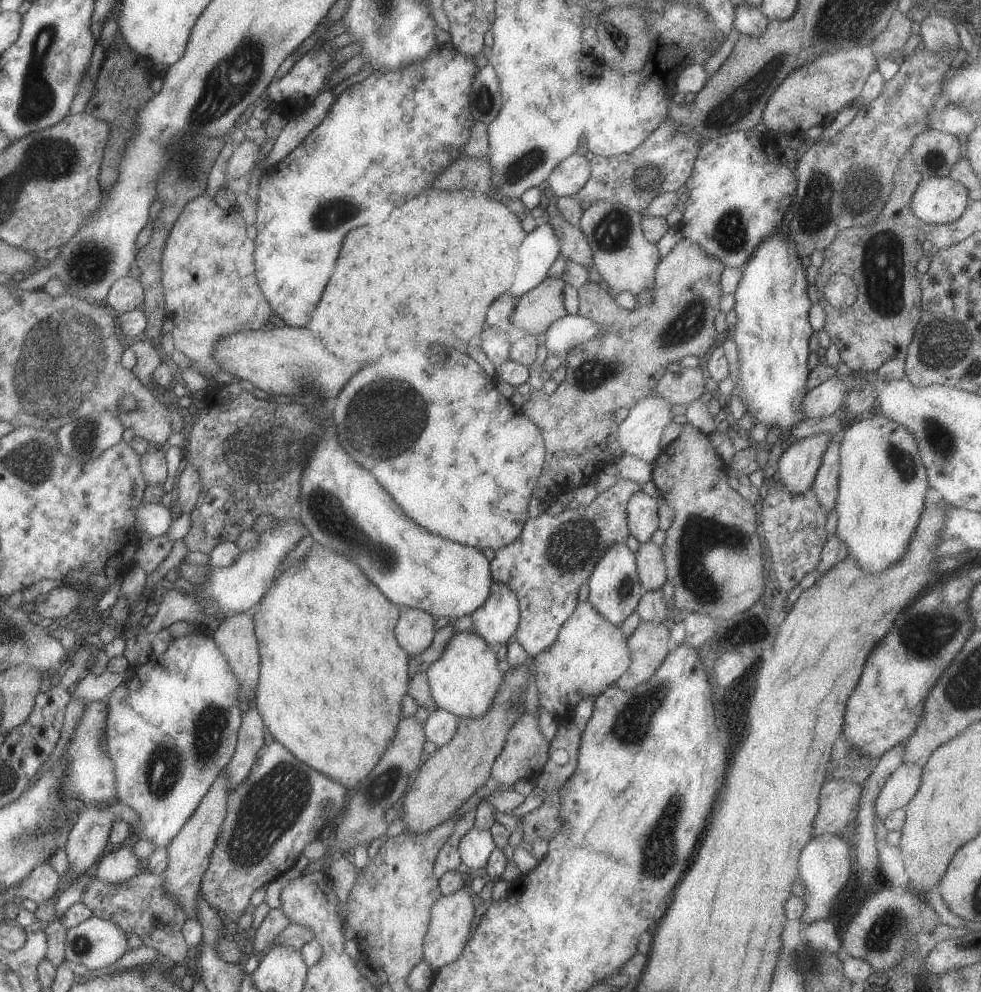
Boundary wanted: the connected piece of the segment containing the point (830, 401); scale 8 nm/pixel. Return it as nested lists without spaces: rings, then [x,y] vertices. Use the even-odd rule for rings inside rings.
[[[834,376],[804,395],[802,414],[804,419],[827,417],[836,413],[844,404],[847,390],[840,377]]]

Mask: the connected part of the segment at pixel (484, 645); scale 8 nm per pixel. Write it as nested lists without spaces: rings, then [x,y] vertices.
[[[472,631],[456,632],[442,657],[427,670],[431,693],[438,708],[460,718],[475,719],[484,716],[493,705],[502,684],[505,684],[507,675],[500,669],[496,653],[497,649],[480,635]]]

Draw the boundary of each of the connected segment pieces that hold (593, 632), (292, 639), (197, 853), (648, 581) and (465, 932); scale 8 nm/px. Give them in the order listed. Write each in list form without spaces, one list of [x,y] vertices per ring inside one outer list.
[[[589,600],[580,601],[572,616],[561,626],[554,644],[535,656],[539,704],[551,712],[556,720],[572,718],[574,707],[582,698],[590,695],[596,698],[626,672],[631,663],[631,652],[620,627],[602,616]]]
[[[316,542],[298,568],[287,569],[276,576],[275,584],[262,597],[259,612],[253,616],[255,635],[261,656],[261,669],[255,698],[259,713],[264,719],[265,728],[271,732],[276,741],[283,744],[294,756],[297,756],[310,768],[318,770],[320,774],[338,781],[348,789],[348,792],[354,790],[355,786],[375,769],[386,749],[392,744],[402,718],[402,705],[400,704],[408,692],[411,679],[408,676],[410,656],[402,650],[394,632],[399,616],[398,608],[394,604],[390,608],[390,600],[386,600],[386,596],[382,596],[382,592],[358,570],[358,566],[350,564],[350,560],[346,560],[344,556],[338,556],[336,552],[332,552],[326,547],[322,548],[322,545]]]
[[[222,771],[214,784],[211,784],[210,790],[194,814],[184,823],[180,832],[167,846],[169,865],[162,873],[165,880],[165,891],[186,911],[189,918],[193,918],[195,915],[197,896],[201,892],[201,882],[206,869],[209,867],[219,832],[226,820],[227,802],[230,793],[233,791],[229,787],[229,781],[229,772]]]
[[[650,540],[639,546],[636,555],[639,579],[645,589],[661,589],[668,576],[662,547]]]
[[[464,886],[454,894],[440,896],[431,908],[429,929],[423,946],[423,959],[429,962],[436,972],[441,966],[454,962],[462,954],[464,946],[469,941],[472,922],[476,916],[471,892],[471,888]]]

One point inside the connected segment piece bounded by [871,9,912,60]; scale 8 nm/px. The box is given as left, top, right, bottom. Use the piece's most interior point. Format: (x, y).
(894, 37)

